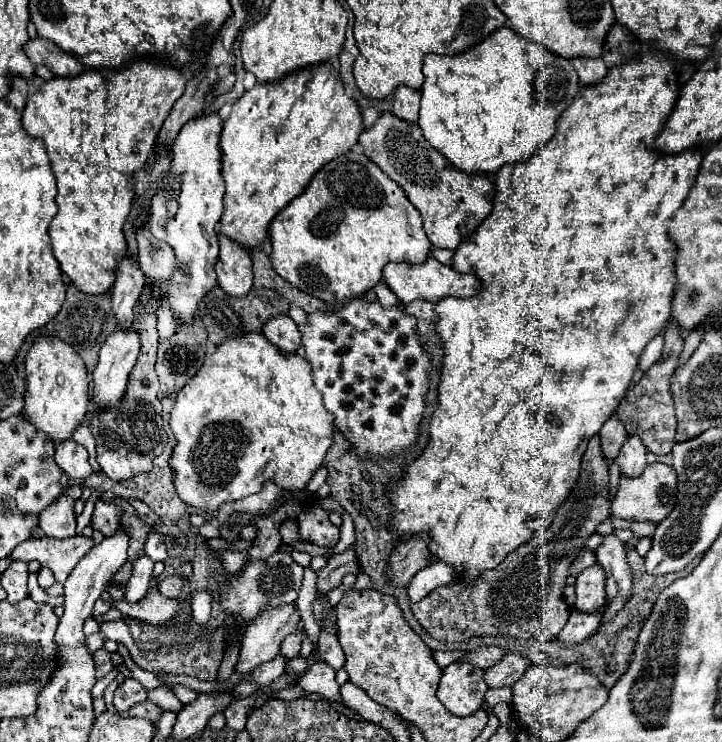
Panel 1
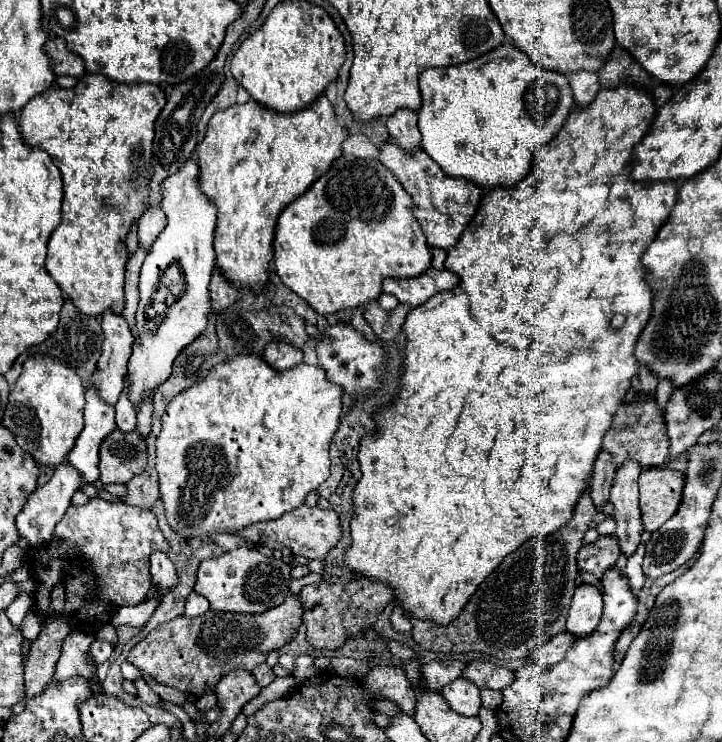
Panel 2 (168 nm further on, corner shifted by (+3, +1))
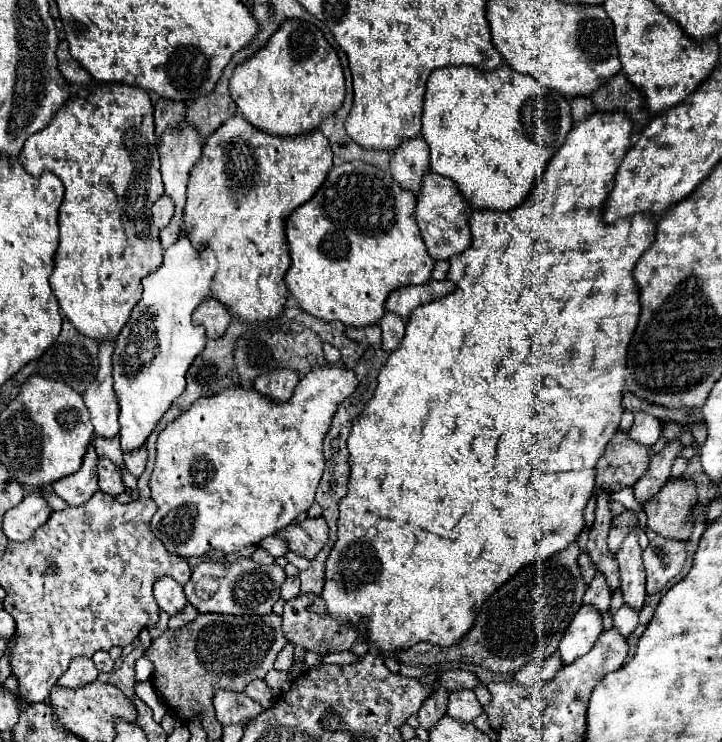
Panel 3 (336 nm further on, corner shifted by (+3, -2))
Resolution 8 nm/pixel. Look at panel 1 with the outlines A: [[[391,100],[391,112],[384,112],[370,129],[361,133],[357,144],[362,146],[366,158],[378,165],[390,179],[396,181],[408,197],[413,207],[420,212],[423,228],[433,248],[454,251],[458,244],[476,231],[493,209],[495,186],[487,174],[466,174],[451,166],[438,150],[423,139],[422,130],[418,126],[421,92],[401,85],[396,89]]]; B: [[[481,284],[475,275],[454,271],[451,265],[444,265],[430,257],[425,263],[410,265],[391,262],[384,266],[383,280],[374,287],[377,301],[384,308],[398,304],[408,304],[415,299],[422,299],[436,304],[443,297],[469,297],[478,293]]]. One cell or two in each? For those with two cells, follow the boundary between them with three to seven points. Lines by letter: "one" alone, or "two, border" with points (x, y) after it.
A: two, border (391, 112), (405, 122), (416, 124)
B: two, border (383, 279), (383, 282), (398, 297), (401, 303)

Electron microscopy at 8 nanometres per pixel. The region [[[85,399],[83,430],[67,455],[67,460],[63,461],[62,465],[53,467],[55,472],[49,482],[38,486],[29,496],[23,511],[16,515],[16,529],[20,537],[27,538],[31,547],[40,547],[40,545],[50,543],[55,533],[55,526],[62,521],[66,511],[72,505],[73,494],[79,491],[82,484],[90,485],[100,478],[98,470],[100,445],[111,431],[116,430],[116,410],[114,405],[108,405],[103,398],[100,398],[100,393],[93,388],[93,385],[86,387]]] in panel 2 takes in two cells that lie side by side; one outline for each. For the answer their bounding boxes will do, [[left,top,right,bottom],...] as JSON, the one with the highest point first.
[[66,385,116,484],[15,461,82,547]]

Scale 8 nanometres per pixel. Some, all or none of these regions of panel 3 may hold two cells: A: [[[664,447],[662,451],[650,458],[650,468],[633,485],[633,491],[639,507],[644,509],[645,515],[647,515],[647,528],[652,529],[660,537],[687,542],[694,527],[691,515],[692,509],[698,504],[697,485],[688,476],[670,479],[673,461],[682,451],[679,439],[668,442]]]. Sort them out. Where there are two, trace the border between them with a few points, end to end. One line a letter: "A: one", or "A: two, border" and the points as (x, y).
A: two, border (670, 479), (643, 505), (644, 508)

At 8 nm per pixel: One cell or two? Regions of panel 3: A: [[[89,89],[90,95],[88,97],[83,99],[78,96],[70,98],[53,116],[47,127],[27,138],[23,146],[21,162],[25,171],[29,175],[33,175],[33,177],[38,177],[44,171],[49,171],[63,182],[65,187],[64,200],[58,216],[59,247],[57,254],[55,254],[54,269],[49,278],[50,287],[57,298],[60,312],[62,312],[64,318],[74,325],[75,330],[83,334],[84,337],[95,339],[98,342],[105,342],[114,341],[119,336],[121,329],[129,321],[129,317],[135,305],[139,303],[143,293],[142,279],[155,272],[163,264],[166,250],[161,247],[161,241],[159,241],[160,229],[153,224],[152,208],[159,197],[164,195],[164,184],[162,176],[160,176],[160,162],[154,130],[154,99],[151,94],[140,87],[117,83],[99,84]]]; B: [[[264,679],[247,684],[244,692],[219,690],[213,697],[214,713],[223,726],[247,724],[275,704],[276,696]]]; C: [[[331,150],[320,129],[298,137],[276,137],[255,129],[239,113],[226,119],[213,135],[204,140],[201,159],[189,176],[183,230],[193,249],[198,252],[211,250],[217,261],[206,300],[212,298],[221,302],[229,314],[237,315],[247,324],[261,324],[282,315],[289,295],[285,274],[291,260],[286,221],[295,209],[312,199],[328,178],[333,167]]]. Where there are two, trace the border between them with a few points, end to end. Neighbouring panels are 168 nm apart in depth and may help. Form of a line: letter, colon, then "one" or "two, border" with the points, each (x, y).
A: one
B: two, border (243, 692), (253, 700), (256, 700), (265, 710)
C: one

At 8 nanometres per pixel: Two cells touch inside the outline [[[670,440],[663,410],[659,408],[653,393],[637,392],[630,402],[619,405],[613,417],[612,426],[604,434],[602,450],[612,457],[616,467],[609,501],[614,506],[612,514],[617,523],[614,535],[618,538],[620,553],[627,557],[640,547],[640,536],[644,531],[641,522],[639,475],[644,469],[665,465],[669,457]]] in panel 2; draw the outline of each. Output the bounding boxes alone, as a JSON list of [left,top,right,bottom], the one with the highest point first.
[[602,391,669,469],[609,458,644,557]]

